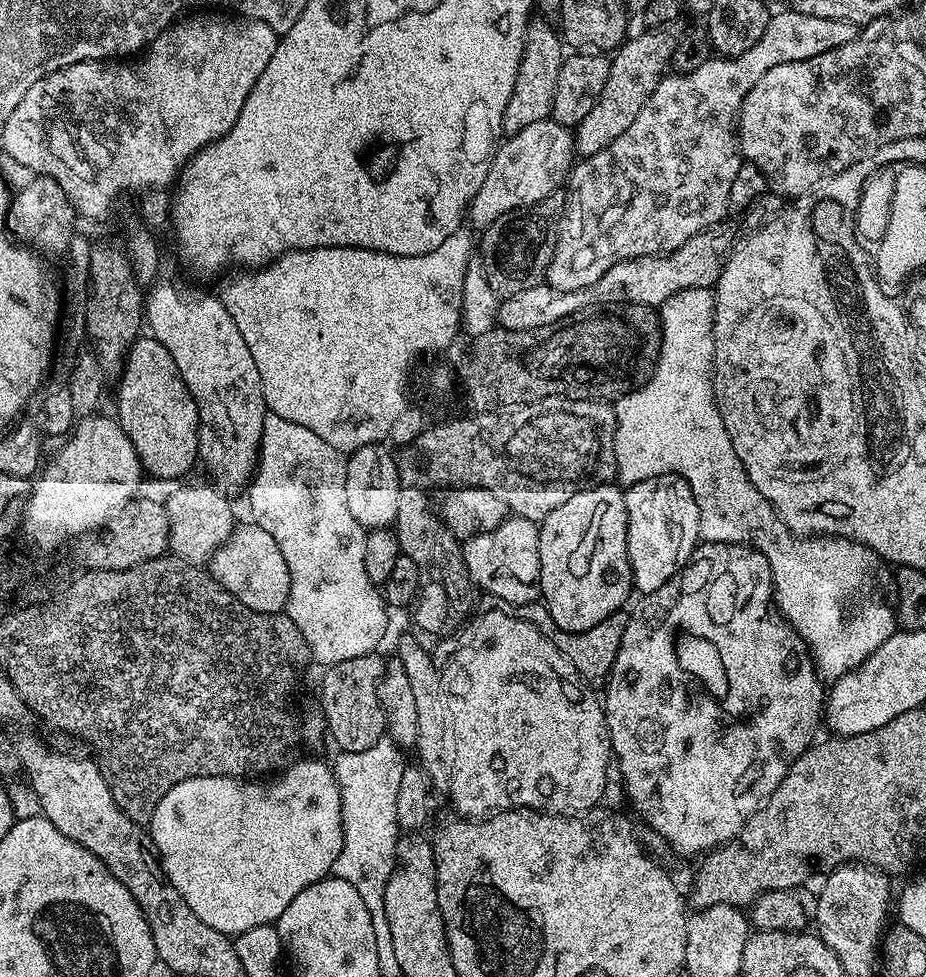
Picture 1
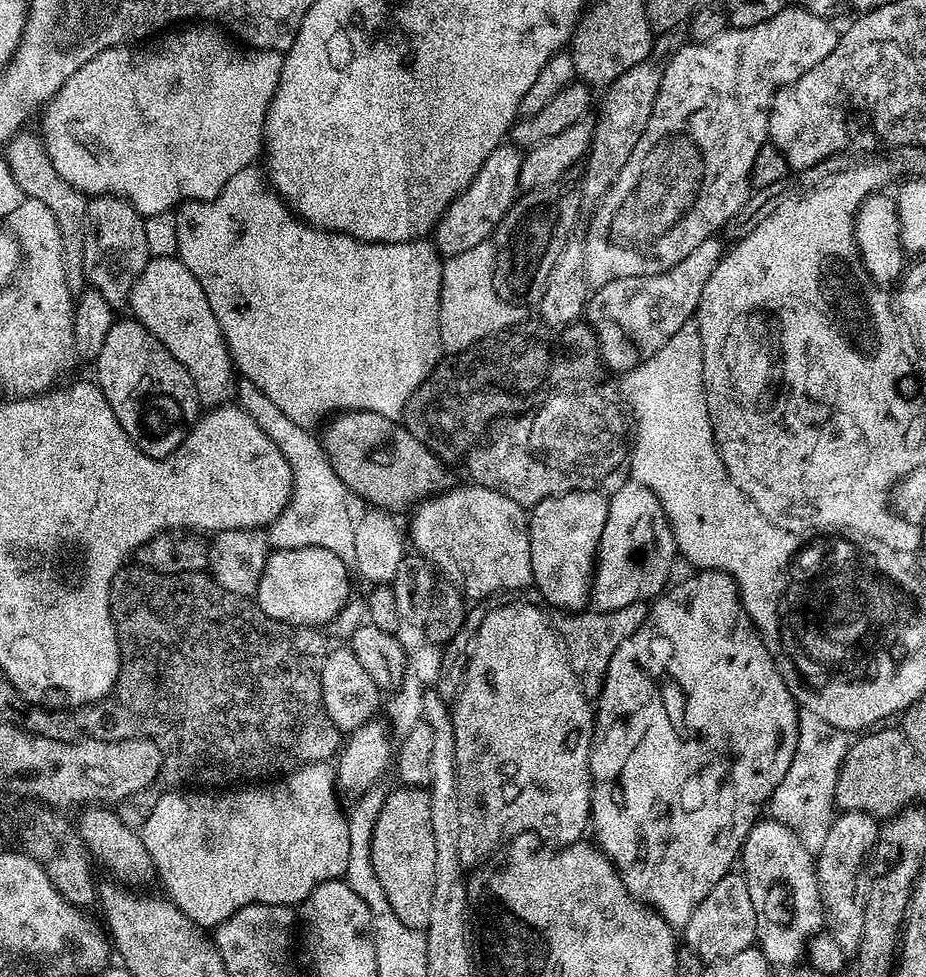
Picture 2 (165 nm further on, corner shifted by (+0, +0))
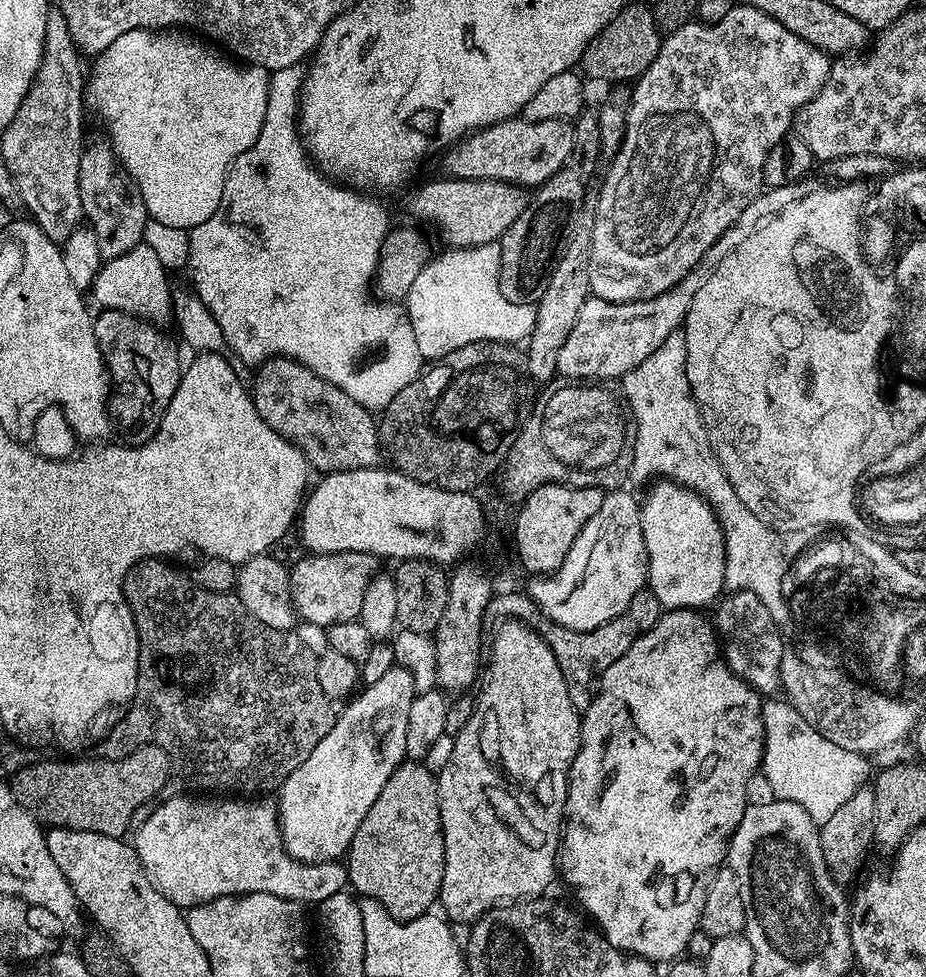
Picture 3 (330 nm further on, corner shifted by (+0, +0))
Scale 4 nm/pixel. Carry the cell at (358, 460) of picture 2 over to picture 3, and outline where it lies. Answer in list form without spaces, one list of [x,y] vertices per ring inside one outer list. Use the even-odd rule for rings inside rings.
[[[289,356],[265,360],[255,369],[250,391],[260,417],[291,442],[320,474],[375,468],[381,463],[382,437],[377,417],[297,360]]]

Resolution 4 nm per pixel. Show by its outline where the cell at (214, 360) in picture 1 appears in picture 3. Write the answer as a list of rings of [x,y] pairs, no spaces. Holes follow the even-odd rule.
[[[141,242],[134,250],[101,263],[100,273],[96,275],[90,295],[101,304],[101,309],[118,310],[149,322],[161,322],[173,315],[174,289],[168,277],[170,272],[158,260],[158,255]]]

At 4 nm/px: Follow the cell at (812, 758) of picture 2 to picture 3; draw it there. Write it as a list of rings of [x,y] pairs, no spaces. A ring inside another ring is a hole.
[[[767,699],[761,705],[761,712],[764,724],[761,771],[771,790],[769,793],[775,799],[802,806],[818,826],[826,823],[852,794],[867,783],[866,778],[871,777],[869,757],[830,742],[785,699]]]

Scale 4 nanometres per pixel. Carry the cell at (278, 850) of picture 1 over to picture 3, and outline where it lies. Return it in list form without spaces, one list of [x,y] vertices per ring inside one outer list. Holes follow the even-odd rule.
[[[172,796],[165,804],[157,803],[152,813],[139,821],[140,829],[136,832],[134,847],[146,874],[151,876],[156,889],[170,902],[174,902],[181,910],[193,908],[195,904],[204,904],[208,900],[213,900],[219,896],[245,896],[247,892],[257,892],[258,894],[274,894],[278,898],[287,900],[298,900],[305,906],[318,906],[330,894],[338,894],[349,887],[348,869],[340,862],[325,862],[323,864],[304,864],[301,860],[296,860],[284,849],[284,839],[280,833],[280,818],[278,808],[275,803],[259,804],[256,798],[208,798],[212,800],[199,800],[196,796]]]

